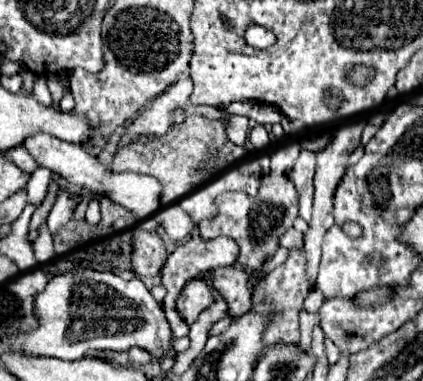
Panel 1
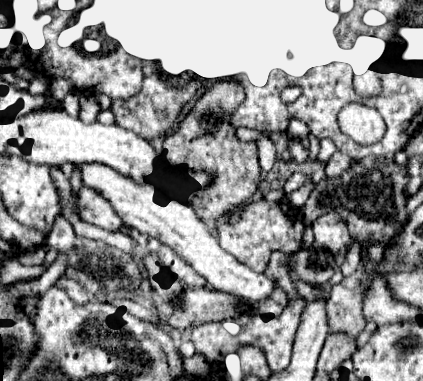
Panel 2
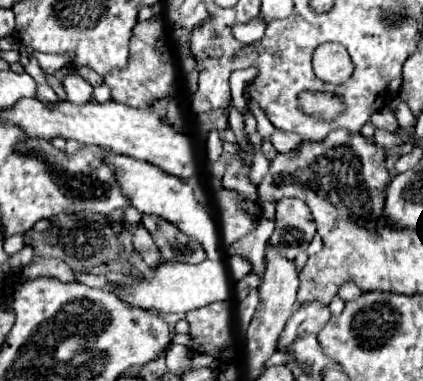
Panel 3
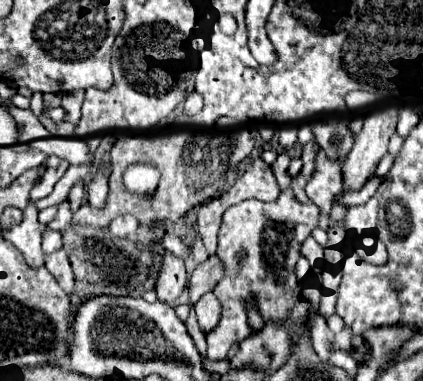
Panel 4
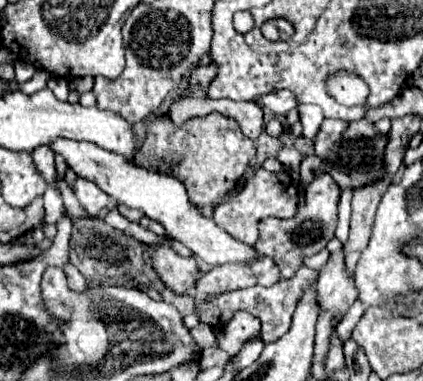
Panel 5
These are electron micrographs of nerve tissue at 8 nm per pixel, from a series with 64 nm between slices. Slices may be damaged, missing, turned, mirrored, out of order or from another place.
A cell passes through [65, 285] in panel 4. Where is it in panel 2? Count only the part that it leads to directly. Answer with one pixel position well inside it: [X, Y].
[78, 294]

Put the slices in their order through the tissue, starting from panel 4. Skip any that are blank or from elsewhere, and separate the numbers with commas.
4, 1, 5, 2, 3

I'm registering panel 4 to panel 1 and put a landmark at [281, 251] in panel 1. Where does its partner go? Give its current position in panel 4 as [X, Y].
[298, 262]

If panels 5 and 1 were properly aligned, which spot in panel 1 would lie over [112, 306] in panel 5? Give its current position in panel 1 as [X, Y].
[75, 279]

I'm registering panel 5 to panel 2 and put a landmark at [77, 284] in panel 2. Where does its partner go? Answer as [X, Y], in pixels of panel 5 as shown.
[72, 266]

